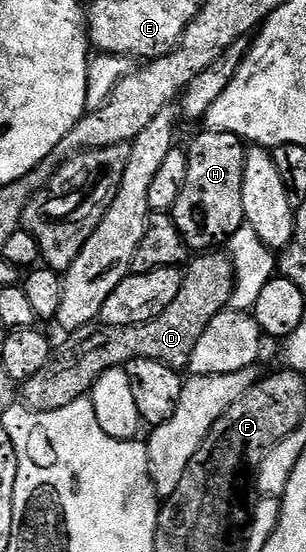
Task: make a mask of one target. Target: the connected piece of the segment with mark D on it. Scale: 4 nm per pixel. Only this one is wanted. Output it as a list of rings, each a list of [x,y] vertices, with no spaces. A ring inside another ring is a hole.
[[[208,250],[191,261],[184,272],[184,285],[178,290],[178,298],[145,324],[138,326],[106,326],[99,322],[87,324],[71,333],[64,345],[57,347],[52,357],[34,374],[34,378],[23,381],[22,403],[34,412],[62,410],[70,402],[85,399],[92,391],[92,384],[111,368],[125,367],[131,360],[154,358],[177,370],[187,369],[190,354],[198,346],[198,338],[206,334],[206,326],[220,312],[231,305],[236,290],[236,268],[232,257],[220,250]]]

